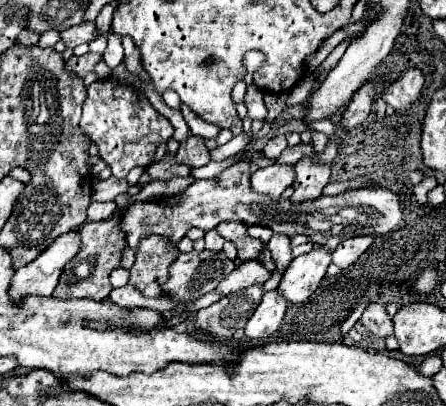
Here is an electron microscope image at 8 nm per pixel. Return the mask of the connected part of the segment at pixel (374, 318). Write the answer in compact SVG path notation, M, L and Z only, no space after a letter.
M369 304L365 310L363 310L363 316L361 316L361 324L375 336L379 338L385 338L389 334L393 334L393 322L389 318L389 314L385 312L385 306L383 304Z

